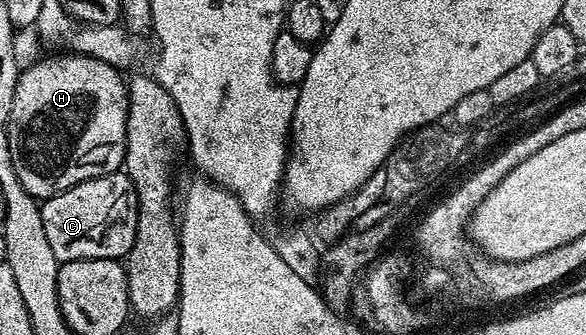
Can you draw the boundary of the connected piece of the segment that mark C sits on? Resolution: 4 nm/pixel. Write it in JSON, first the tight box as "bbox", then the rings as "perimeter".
{"bbox":[41,170,137,262],"perimeter":[[[123,170],[81,182],[42,201],[41,222],[45,222],[45,234],[49,237],[49,246],[60,262],[93,258],[122,261],[133,246],[133,238],[137,234],[137,194],[133,182]]]}

